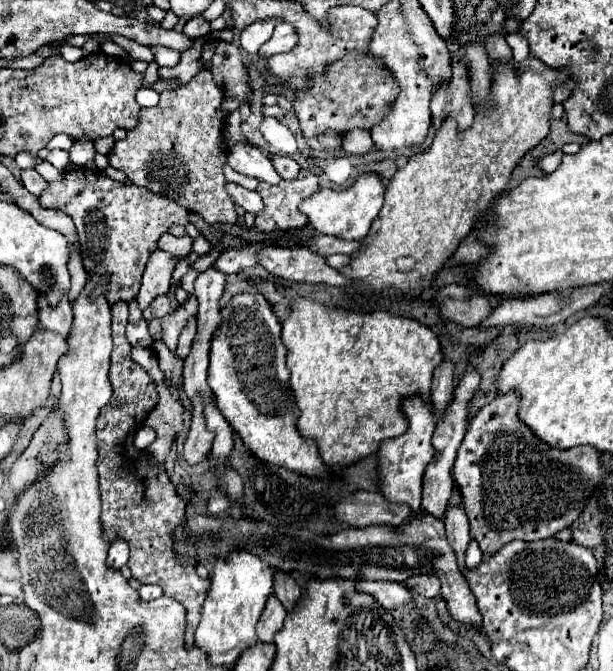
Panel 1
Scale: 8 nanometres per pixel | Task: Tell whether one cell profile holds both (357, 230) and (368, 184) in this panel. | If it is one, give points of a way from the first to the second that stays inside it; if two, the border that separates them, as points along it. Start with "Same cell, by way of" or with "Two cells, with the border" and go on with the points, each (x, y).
Same cell, by way of (357, 222)

